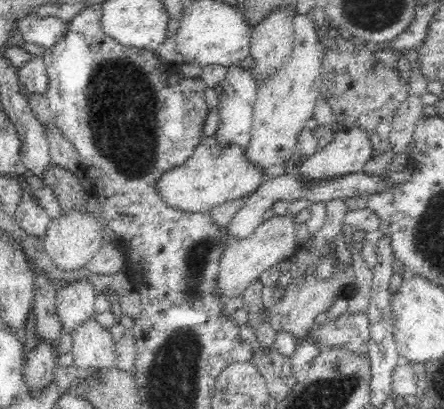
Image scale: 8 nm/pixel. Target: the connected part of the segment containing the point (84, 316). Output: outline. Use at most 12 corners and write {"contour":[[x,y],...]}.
{"contour":[[88,280],[57,290],[65,331],[94,316],[98,292]]}

